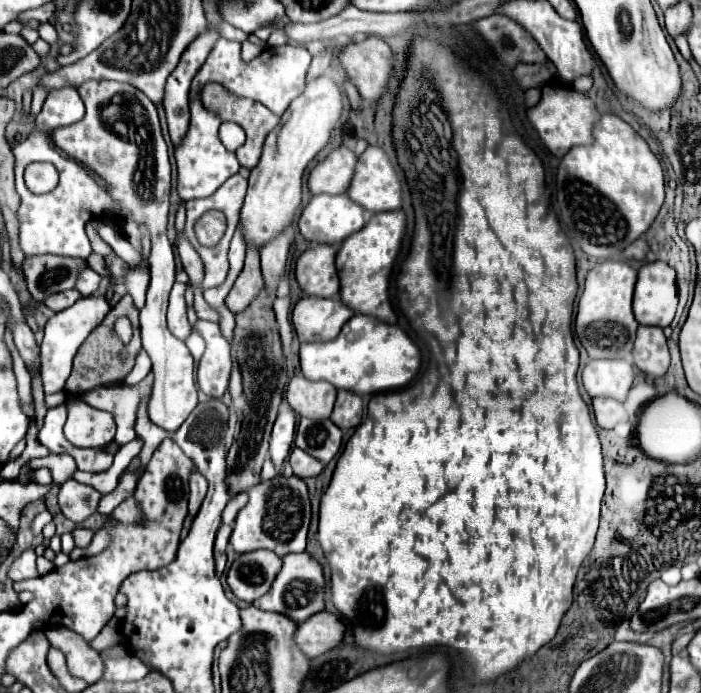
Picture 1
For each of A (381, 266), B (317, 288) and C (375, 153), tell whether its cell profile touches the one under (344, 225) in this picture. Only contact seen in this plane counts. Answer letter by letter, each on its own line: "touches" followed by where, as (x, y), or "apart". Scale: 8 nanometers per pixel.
A: touches (353, 232)
B: touches (325, 244)
C: touches (356, 202)

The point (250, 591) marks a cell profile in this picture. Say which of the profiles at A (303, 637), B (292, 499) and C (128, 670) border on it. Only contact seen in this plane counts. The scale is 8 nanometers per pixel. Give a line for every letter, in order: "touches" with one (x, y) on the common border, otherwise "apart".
A: apart
B: touches (262, 548)
C: apart

